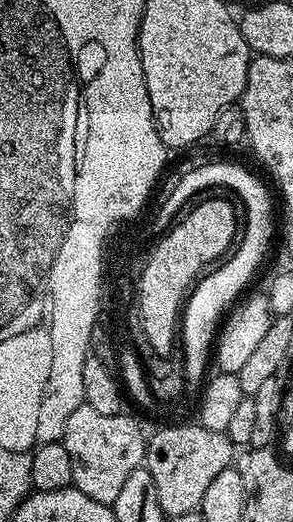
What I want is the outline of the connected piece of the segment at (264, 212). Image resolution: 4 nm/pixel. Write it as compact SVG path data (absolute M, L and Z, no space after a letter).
M230 161L202 163L202 173L198 173L198 177L202 177L202 181L186 181L182 189L171 188L170 191L174 197L170 196L170 205L185 206L193 202L199 196L198 185L206 185L214 191L225 191L233 198L240 210L240 236L229 256L217 267L211 268L193 286L190 296L194 301L187 297L184 302L190 306L190 317L184 313L180 317L180 342L182 341L183 349L181 352L184 354L184 385L187 390L196 388L198 384L199 388L203 384L207 376L206 361L208 365L220 322L227 310L243 296L242 288L253 279L254 272L261 267L262 260L265 259L266 252L270 249L270 240L274 237L274 205L276 209L275 198L274 201L270 198L265 183L256 174L249 173L242 165L233 165Z

